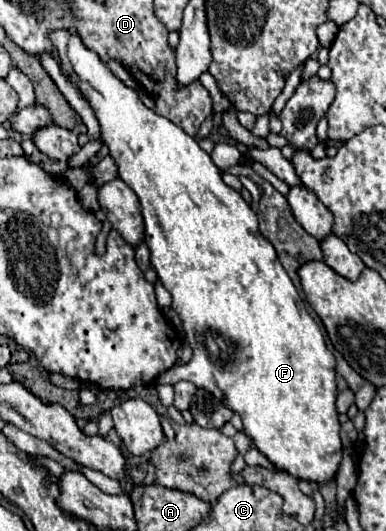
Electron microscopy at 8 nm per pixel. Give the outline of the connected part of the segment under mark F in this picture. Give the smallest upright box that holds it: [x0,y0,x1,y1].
[50,31,342,483]

